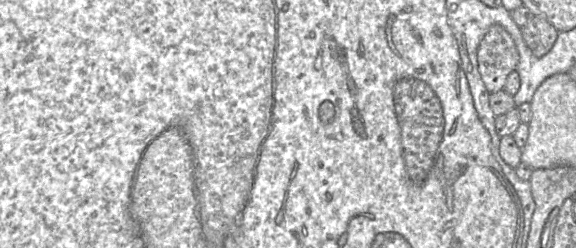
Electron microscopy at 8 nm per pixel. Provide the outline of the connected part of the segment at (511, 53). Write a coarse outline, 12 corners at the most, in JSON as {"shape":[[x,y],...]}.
{"shape":[[492,25],[477,50],[489,93],[503,90],[519,53],[510,34]]}

